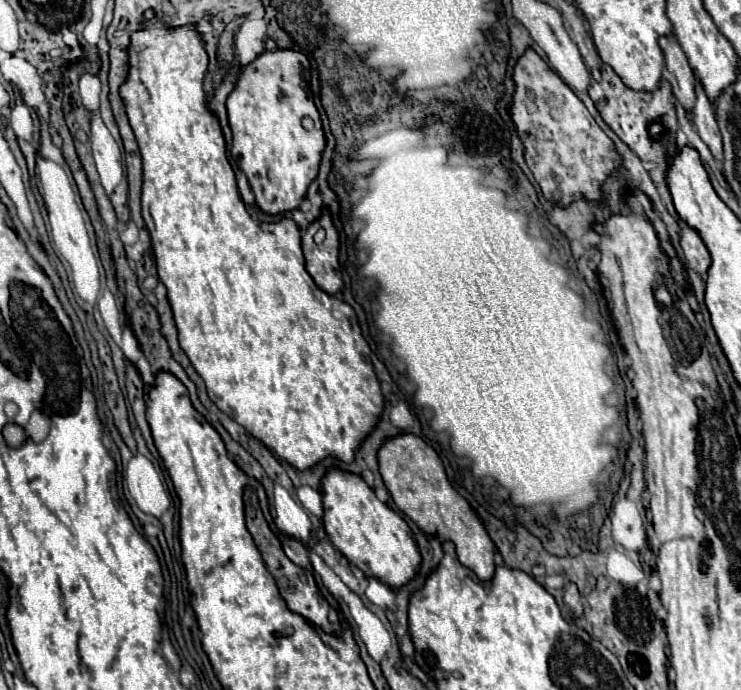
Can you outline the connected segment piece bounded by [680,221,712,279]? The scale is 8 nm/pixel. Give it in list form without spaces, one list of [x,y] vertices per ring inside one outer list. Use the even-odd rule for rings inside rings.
[[[680,221],[680,245],[688,259],[690,269],[694,269],[702,279],[706,279],[708,263],[712,263],[710,253],[706,249],[704,241],[700,239],[700,235],[692,227],[688,227],[684,221]]]

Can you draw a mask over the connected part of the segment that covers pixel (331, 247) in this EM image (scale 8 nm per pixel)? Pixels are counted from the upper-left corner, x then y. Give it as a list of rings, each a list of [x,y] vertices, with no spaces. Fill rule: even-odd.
[[[328,211],[322,213],[306,231],[302,231],[302,249],[306,257],[306,269],[316,285],[328,295],[336,295],[342,289],[342,277],[338,269],[338,233],[330,221]],[[324,229],[326,237],[322,243],[314,241],[314,235]]]

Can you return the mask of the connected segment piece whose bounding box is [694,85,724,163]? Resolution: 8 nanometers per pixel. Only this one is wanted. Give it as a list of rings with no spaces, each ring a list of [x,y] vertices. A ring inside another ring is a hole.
[[[696,85],[696,107],[694,107],[694,127],[700,135],[700,139],[708,145],[710,153],[718,163],[722,163],[722,135],[718,131],[718,123],[714,119],[714,107],[704,99],[704,91],[700,91],[700,85]]]

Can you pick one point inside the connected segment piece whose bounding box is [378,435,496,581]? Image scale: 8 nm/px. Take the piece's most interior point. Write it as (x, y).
(414, 475)

